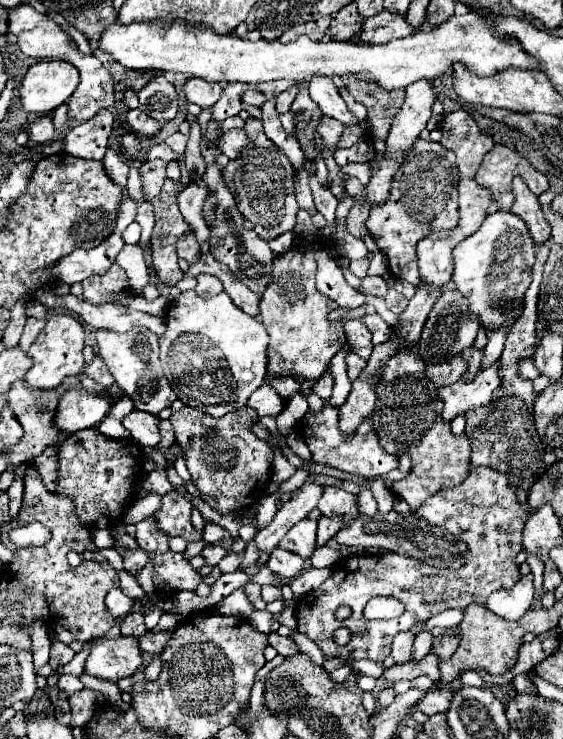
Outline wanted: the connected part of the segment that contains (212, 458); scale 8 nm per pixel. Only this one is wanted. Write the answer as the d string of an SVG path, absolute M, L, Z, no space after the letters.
M184 406L180 412L172 414L170 422L176 432L176 442L186 446L182 456L202 500L220 514L240 512L260 502L270 482L274 452L250 430L250 426L258 422L256 410L244 408L230 412L224 418L210 418L200 410Z

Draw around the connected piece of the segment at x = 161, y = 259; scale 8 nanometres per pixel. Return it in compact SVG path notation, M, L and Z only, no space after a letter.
M166 180L160 196L152 200L156 208L156 226L152 232L152 264L156 268L158 280L166 286L176 286L184 272L178 266L176 242L190 230L184 222L178 204L178 182Z

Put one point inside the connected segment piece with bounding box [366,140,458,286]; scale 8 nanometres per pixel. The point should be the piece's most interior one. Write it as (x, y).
(424, 198)

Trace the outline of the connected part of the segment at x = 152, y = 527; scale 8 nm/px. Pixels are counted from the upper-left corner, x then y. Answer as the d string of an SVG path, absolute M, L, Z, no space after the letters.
M146 518L142 522L136 524L136 542L142 550L148 550L152 554L164 554L168 552L168 534L164 534L158 524L156 518Z

